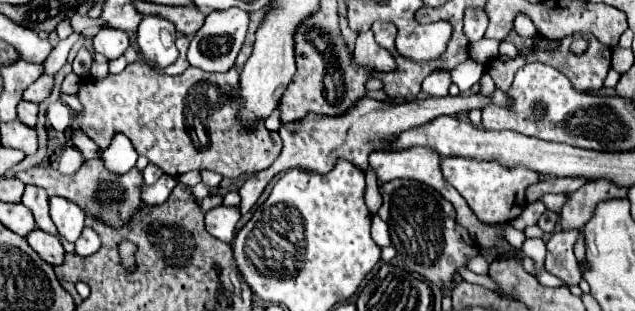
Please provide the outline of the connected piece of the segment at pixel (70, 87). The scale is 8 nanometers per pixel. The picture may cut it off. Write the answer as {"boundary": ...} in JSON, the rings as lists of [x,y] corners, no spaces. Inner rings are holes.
{"boundary":[[[69,74],[65,80],[63,80],[63,88],[61,92],[63,94],[71,94],[71,96],[77,96],[77,88],[81,86],[81,80],[75,76],[75,74]]]}

